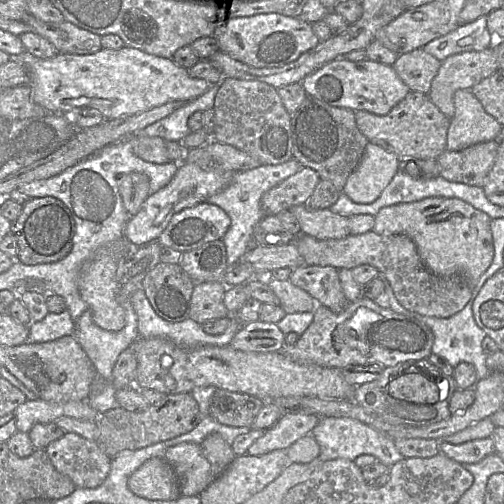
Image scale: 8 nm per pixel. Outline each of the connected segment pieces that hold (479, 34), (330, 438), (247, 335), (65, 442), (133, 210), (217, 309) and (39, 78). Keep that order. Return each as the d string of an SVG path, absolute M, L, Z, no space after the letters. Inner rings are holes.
M487 17L460 24L456 29L440 36L425 46L423 50L441 62L447 57L468 51L482 51L495 44L496 39L488 29Z
M334 416L320 417L318 424L311 433L319 443L319 459L322 461L337 458L354 461L362 454L371 454L375 456L379 462L391 467L404 458L387 433L375 429L357 419Z
M245 323L234 335L230 346L246 352L279 352L284 348L285 334L276 323Z
M65 433L45 449L51 463L58 472L68 476L77 488L96 488L109 474L112 458L108 457L96 441L87 440L74 433Z
M142 173L123 175L118 181L118 188L123 205L130 216L135 215L150 196L149 178Z
M221 281L196 283L189 318L202 325L207 321L233 316L224 304L226 289L227 286Z
M122 47L89 55L57 54L49 59L30 57L29 85L33 101L53 114L67 115L81 108L98 110L105 120L141 113L172 101L188 102L203 95L211 84L192 78L172 59Z

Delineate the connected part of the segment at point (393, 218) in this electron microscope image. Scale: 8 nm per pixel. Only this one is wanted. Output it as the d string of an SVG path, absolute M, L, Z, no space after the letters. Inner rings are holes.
M446 197L383 207L375 216L373 231L381 235L403 234L411 238L426 267L444 277L460 277L471 286L491 265L494 257L491 218L469 203Z

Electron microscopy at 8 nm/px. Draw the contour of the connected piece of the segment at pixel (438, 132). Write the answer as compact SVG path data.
M410 90L389 113L376 115L358 110L355 111L355 120L368 142L394 153L401 163L408 158L438 159L443 151L447 150L447 133L451 119L438 109L428 94Z

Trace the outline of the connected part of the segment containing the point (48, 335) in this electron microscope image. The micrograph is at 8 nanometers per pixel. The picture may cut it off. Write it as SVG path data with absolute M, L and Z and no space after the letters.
M67 310L61 314L48 313L44 319L29 325L29 336L26 343L46 343L71 336L74 322Z

